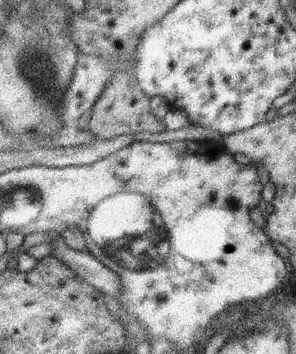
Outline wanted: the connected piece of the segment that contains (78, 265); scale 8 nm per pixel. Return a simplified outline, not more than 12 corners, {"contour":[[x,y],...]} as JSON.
{"contour":[[61,238],[47,241],[85,283],[117,300],[119,274]]}

